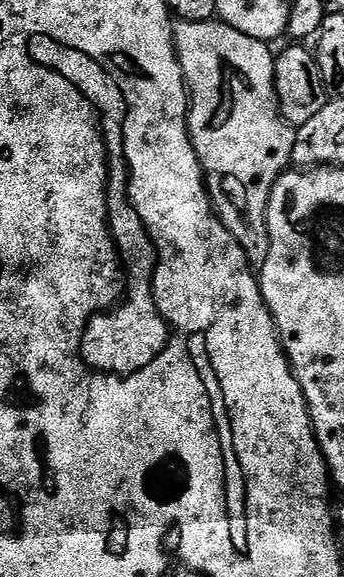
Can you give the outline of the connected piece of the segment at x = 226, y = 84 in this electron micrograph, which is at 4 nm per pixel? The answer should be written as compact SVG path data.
M217 18L199 22L182 20L174 27L173 39L185 75L185 87L189 89L189 137L205 173L209 199L223 226L227 226L235 242L239 242L249 257L250 265L260 266L269 249L269 235L265 229L267 202L275 182L290 167L297 141L294 125L281 117L277 105L273 81L274 49L269 49L272 47L266 41L251 38Z

